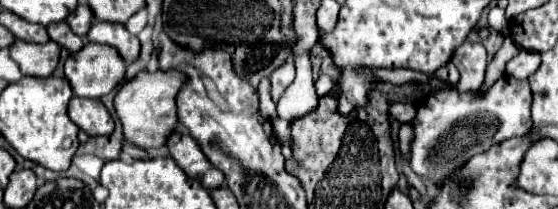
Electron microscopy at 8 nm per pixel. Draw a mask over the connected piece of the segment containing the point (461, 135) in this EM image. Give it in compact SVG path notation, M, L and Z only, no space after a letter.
M501 77L495 81L487 91L437 91L429 95L419 107L415 117L415 143L411 145L411 169L417 175L427 177L447 177L453 173L465 157L471 157L473 153L481 153L483 149L489 149L491 143L501 143L509 137L525 137L533 129L531 121L531 101L533 93L529 87L529 81L519 81L515 77Z

